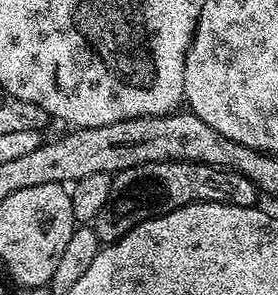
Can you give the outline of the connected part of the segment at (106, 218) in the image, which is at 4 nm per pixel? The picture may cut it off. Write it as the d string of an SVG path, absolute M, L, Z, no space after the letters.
M153 162L124 168L112 177L112 192L108 204L94 217L96 236L109 244L120 240L144 220L184 208L193 202L233 202L235 206L253 206L260 198L258 186L243 174L223 166L209 166L199 162Z

